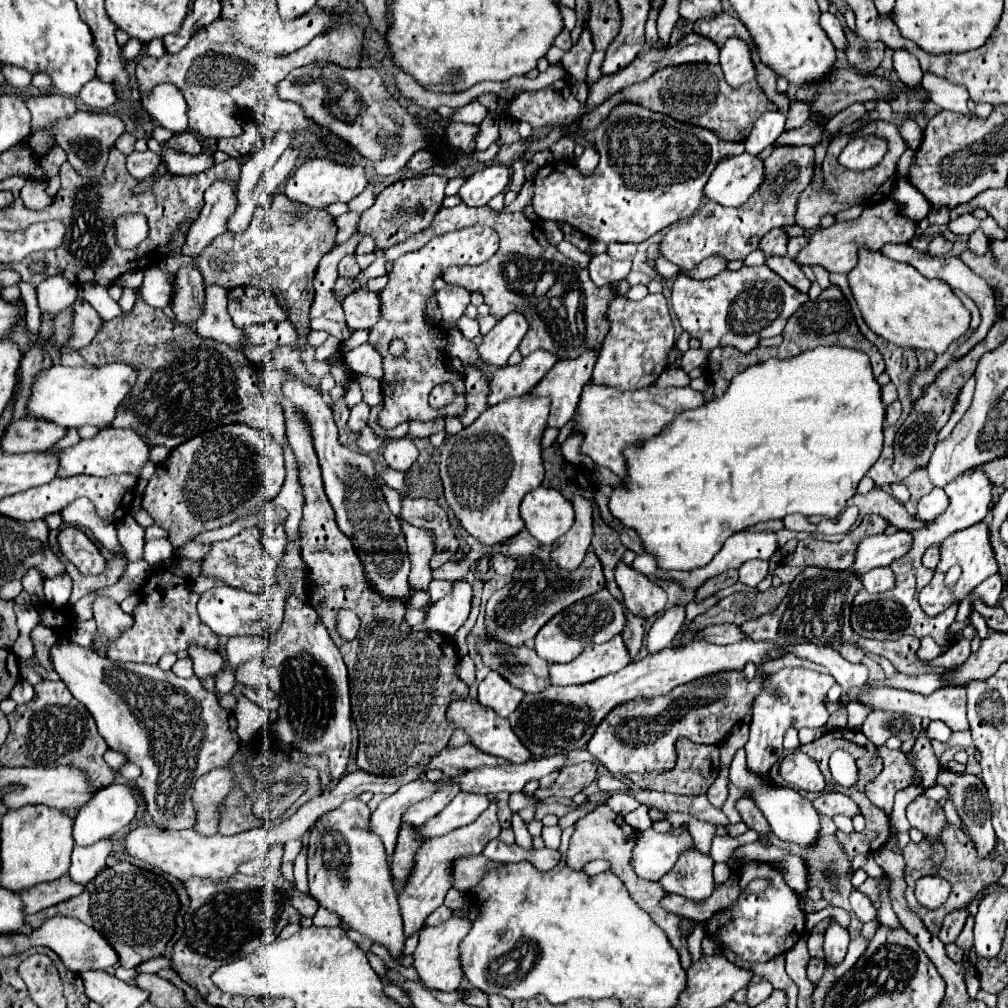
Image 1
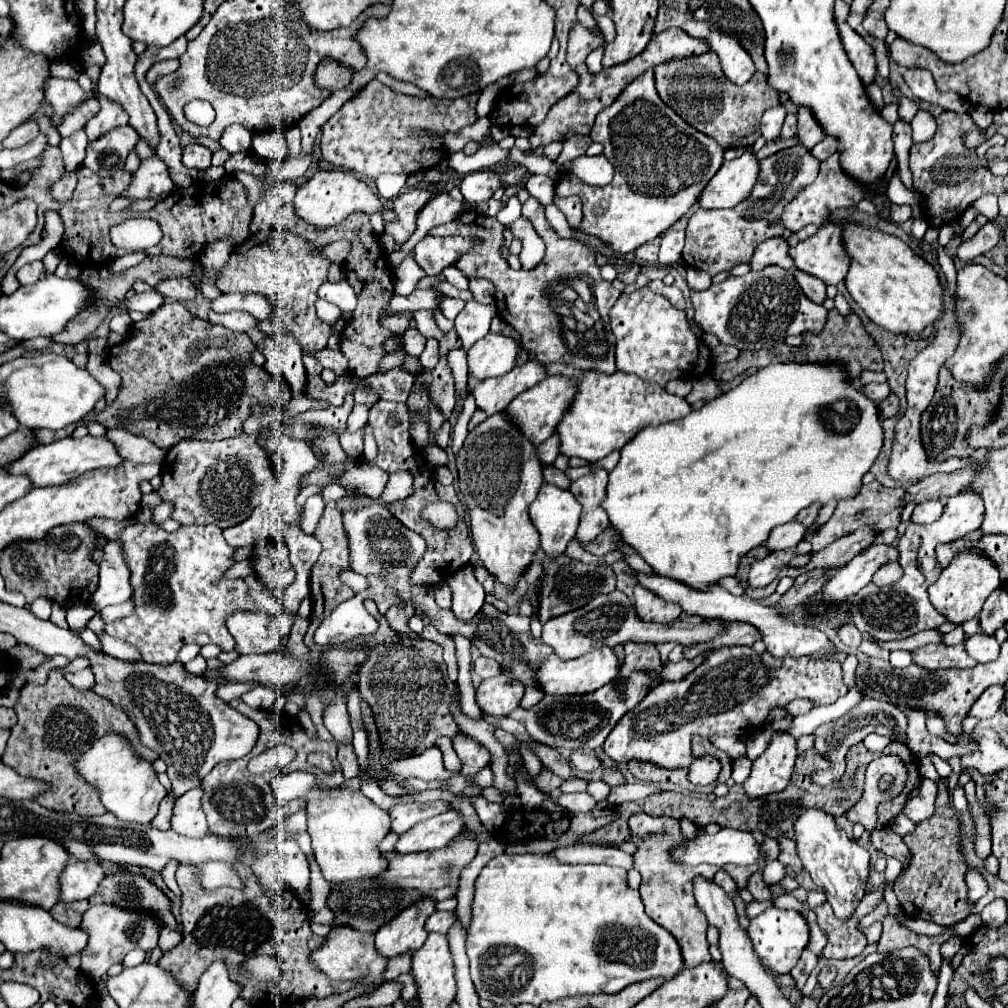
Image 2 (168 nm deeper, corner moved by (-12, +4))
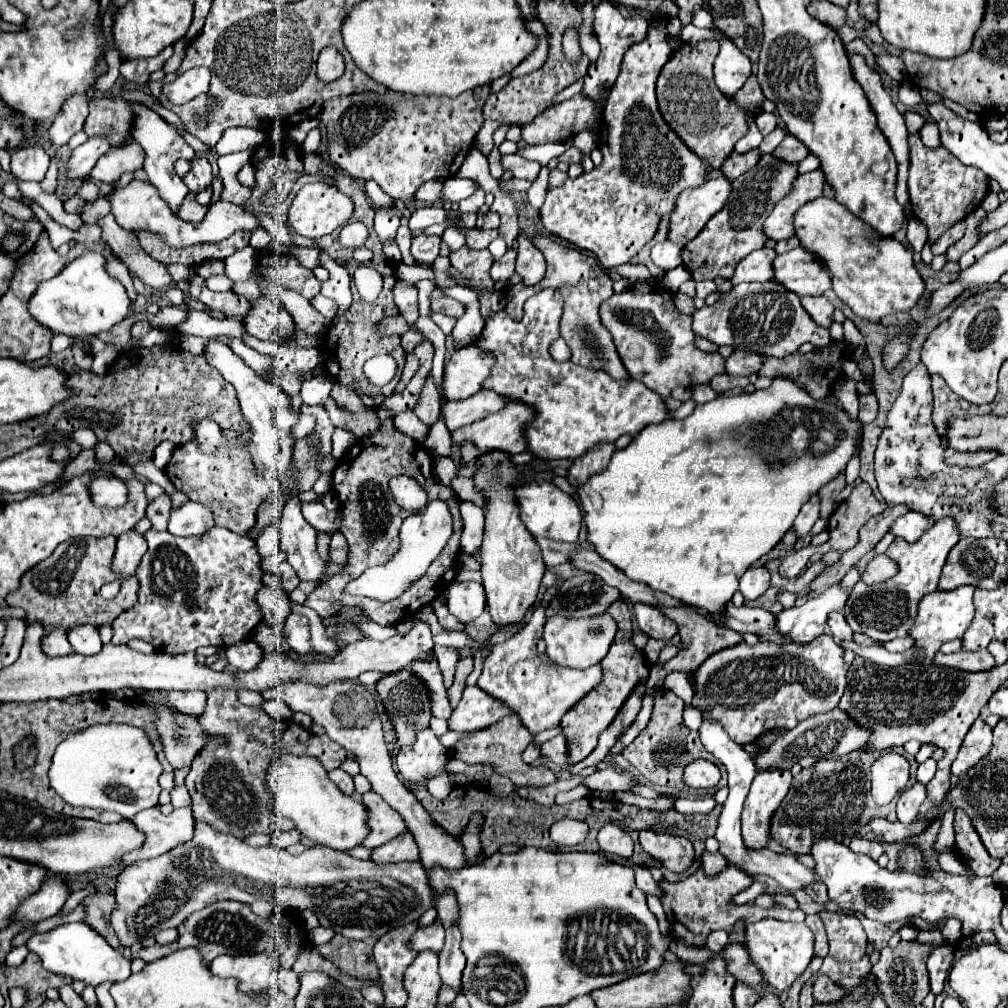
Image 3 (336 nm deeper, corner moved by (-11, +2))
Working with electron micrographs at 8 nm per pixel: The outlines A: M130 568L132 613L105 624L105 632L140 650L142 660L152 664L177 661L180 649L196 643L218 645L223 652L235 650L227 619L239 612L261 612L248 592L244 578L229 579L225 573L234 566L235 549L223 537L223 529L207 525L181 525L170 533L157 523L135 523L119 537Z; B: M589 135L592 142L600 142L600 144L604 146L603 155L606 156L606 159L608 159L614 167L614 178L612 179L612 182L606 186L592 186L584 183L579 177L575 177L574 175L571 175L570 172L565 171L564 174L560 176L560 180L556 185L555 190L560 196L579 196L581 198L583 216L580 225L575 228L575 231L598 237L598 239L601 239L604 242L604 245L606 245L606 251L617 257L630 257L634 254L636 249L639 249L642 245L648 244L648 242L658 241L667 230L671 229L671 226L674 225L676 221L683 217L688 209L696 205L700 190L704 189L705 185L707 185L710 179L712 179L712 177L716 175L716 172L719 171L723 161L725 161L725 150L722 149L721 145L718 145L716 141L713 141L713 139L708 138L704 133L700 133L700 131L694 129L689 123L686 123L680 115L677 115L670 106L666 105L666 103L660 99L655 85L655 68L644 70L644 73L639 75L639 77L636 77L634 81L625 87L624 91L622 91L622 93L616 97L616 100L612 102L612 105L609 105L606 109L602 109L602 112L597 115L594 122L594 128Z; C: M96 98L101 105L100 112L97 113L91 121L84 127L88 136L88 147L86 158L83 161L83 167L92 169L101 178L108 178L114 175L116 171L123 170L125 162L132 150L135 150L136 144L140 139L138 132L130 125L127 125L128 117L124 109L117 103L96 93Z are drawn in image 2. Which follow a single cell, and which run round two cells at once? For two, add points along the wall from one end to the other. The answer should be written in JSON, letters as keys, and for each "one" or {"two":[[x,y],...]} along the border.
{"A":"one","B":"one","C":{"two":[[126,125],[116,127],[106,132],[99,139],[89,142]]}}

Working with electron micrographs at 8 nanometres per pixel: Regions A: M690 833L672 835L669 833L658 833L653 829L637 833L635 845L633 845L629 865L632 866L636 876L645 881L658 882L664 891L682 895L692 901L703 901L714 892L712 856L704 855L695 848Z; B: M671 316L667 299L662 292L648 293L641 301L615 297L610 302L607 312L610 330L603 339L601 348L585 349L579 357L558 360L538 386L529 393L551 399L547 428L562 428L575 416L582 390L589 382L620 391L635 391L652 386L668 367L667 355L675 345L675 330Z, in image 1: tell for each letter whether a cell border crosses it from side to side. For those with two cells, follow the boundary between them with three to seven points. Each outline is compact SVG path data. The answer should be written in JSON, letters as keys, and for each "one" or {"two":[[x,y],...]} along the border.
{"A":{"two":[[694,848],[689,847],[683,850],[676,857],[674,864],[656,881]]},"B":{"two":[[599,348],[591,372],[591,381]]}}

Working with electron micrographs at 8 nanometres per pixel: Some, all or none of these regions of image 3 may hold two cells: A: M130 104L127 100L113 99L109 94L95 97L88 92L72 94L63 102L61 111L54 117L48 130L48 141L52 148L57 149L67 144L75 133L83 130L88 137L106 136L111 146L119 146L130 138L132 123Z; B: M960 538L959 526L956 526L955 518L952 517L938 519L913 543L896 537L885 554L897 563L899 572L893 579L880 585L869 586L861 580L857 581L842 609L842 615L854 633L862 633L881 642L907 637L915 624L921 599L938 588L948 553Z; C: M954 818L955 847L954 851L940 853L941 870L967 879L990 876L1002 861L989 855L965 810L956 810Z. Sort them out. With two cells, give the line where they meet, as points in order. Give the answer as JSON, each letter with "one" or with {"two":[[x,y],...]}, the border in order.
{"A":{"two":[[95,97],[88,104],[87,115],[81,127],[82,129]]},"B":"one","C":{"two":[[954,849],[963,863],[975,876]]}}

